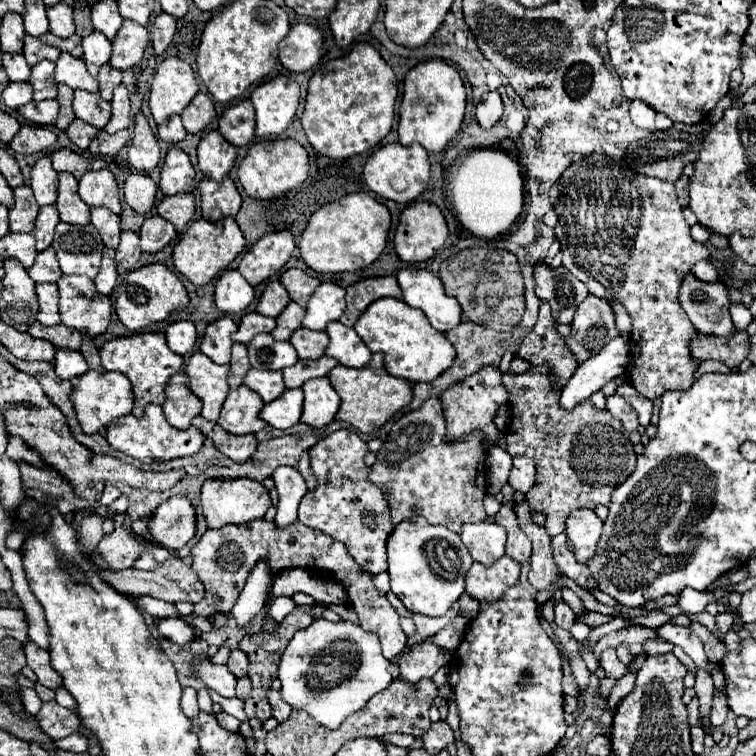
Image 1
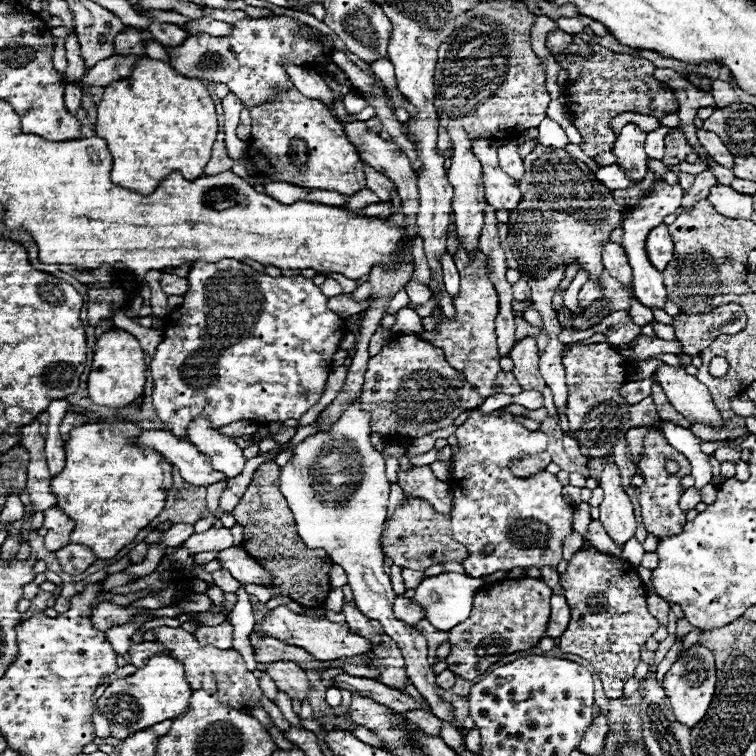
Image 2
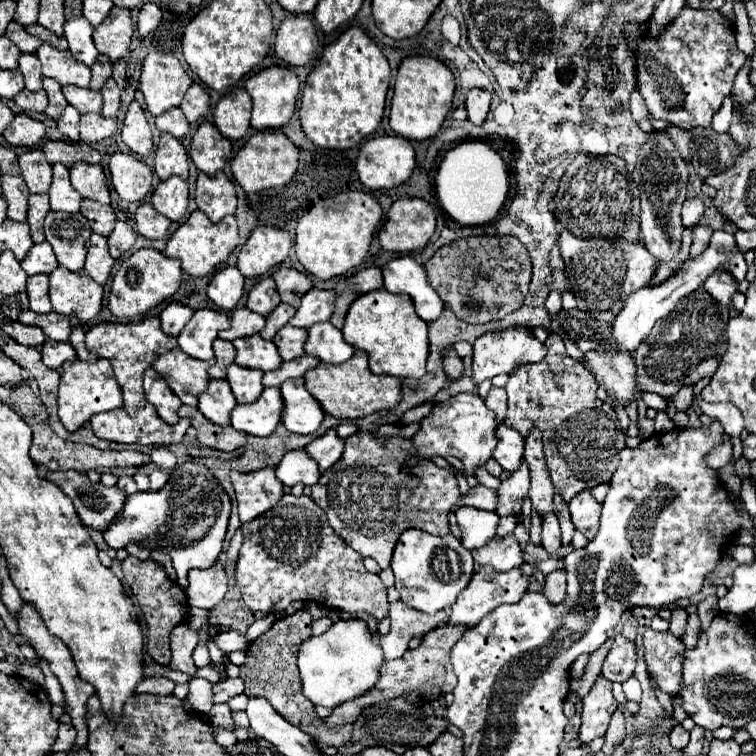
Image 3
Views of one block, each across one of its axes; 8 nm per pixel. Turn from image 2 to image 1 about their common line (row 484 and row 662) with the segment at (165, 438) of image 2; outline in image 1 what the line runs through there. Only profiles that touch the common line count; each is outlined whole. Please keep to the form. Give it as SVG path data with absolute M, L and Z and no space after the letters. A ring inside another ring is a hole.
M196 658L194 662L196 668L196 676L214 692L218 692L224 698L234 698L236 696L236 676L232 676L232 672L228 672L226 666L216 666L210 664L208 658Z

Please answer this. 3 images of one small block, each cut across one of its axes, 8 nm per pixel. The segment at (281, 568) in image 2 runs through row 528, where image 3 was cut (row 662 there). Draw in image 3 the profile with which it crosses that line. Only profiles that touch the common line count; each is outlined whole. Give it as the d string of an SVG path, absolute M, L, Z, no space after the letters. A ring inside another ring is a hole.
M298 610L292 616L284 616L284 618L276 620L274 626L266 634L256 638L246 650L246 660L240 666L240 678L246 684L244 694L248 698L258 698L258 696L266 698L282 718L286 718L290 724L298 726L302 732L310 734L320 750L324 750L328 746L342 748L352 736L352 726L344 724L338 728L328 728L324 724L324 720L316 714L314 704L310 700L306 700L306 696L302 694L296 658L298 658L300 644L304 640L308 640L310 636L312 636L312 616L306 610Z

